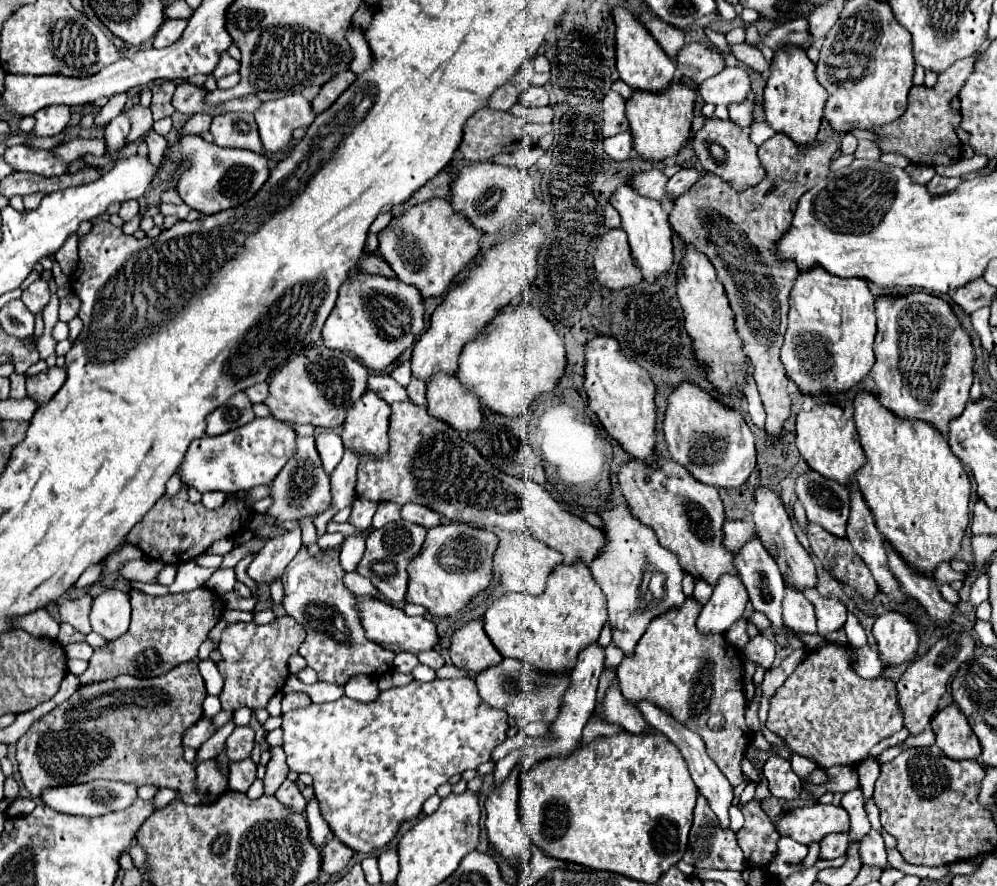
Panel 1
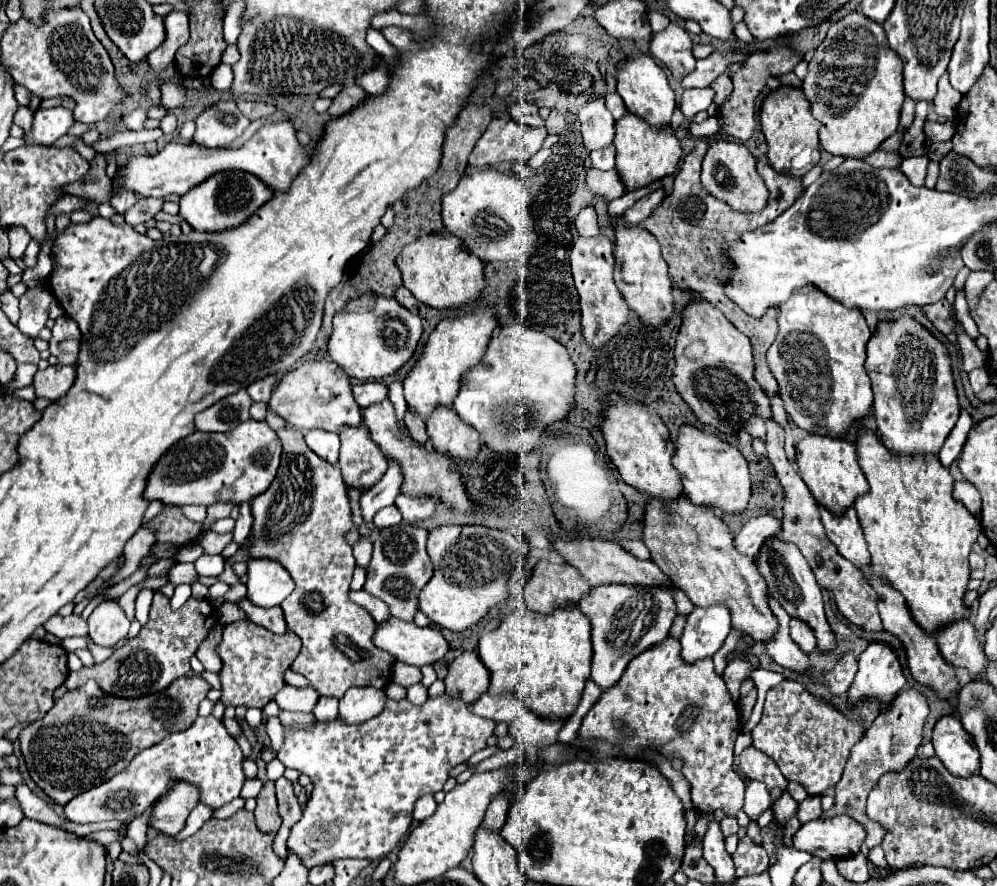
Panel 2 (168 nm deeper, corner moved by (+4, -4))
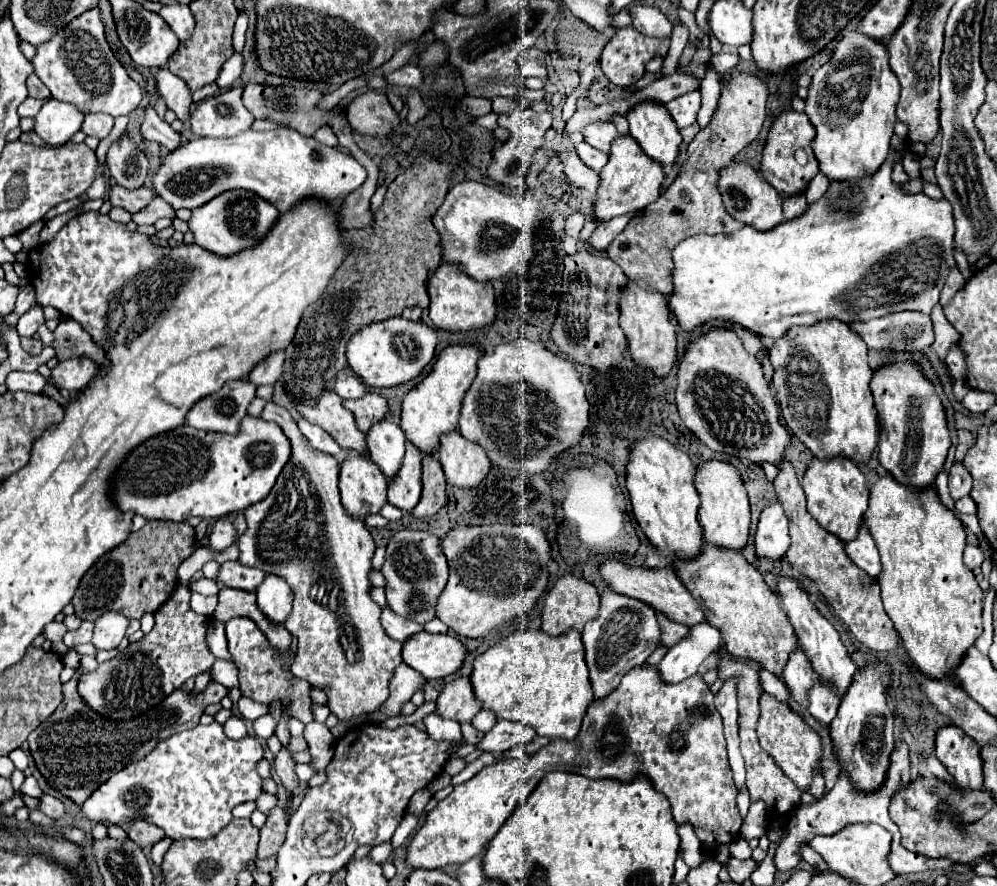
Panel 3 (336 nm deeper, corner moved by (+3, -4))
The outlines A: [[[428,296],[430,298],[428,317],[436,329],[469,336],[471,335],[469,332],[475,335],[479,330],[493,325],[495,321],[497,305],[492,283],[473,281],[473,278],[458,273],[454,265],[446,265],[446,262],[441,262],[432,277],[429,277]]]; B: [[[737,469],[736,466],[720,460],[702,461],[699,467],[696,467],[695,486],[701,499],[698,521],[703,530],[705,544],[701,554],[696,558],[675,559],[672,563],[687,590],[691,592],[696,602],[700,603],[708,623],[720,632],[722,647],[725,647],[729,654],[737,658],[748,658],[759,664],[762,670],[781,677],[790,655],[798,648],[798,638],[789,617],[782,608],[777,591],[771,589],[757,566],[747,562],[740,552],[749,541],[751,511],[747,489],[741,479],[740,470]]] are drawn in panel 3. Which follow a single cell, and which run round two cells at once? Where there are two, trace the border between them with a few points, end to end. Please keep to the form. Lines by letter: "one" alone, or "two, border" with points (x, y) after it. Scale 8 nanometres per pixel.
A: one
B: two, border (705, 541), (713, 542), (722, 548), (739, 551)

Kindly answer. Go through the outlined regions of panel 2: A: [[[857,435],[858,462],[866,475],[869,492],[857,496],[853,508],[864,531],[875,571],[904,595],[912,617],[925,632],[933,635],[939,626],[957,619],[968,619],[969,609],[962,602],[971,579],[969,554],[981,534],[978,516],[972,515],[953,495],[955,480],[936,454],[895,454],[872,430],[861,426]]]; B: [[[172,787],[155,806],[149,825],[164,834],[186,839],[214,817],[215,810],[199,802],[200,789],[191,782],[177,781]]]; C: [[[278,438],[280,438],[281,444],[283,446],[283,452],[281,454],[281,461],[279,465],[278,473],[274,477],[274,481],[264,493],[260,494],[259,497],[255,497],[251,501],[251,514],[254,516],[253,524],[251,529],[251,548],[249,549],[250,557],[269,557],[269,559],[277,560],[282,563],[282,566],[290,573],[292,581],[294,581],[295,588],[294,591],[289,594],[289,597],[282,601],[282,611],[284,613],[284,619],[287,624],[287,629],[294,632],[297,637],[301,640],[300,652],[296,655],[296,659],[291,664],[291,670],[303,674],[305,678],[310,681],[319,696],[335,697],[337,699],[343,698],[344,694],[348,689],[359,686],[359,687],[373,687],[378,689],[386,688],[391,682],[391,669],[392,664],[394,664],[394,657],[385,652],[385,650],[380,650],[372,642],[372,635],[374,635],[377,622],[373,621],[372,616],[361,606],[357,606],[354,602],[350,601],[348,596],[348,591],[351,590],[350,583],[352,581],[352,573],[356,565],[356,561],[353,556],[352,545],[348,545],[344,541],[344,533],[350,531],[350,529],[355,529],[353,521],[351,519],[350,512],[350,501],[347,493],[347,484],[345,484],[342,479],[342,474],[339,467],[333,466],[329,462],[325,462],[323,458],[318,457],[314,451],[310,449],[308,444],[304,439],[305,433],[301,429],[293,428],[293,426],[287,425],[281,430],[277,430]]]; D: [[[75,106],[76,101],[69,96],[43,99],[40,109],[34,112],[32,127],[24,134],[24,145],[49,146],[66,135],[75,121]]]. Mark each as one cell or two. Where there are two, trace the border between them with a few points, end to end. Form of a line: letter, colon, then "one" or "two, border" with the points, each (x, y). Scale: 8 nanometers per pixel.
A: one
B: two, border (199, 803), (189, 812), (185, 825), (177, 835)
C: one
D: two, border (40, 109), (59, 105), (72, 111)

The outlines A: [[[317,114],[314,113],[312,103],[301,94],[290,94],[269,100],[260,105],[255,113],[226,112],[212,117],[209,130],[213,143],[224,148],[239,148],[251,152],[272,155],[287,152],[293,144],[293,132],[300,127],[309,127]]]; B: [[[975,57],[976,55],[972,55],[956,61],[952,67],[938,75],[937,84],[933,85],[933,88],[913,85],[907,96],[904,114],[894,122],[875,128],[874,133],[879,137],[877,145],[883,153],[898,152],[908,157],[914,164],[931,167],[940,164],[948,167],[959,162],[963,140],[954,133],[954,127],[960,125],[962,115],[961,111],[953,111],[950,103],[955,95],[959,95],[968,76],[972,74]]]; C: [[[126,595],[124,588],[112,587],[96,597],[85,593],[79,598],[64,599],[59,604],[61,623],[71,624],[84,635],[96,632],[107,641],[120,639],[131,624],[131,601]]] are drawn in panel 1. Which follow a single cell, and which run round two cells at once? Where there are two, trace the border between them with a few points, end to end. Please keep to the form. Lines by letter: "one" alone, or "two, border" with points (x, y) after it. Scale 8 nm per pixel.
A: two, border (253, 113), (258, 133), (263, 152)
B: one
C: two, border (93, 597), (88, 614), (93, 631)

